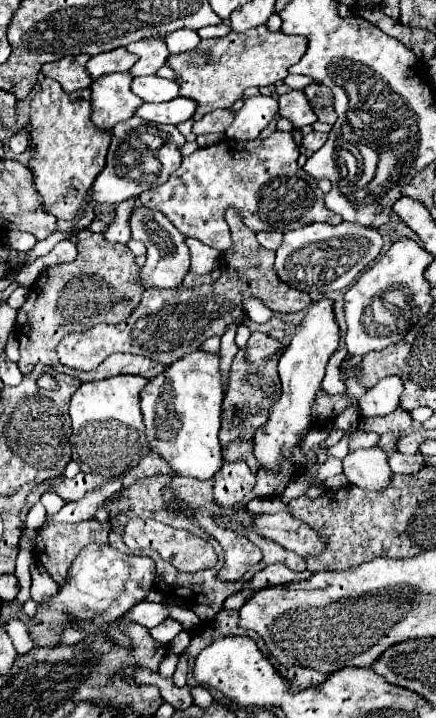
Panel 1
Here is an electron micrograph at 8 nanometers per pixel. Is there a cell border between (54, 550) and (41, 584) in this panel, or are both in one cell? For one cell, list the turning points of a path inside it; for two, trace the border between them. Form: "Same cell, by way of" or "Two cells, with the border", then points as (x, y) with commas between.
Two cells, with the border (36, 560), (42, 563), (42, 566), (44, 566), (44, 568), (50, 573), (50, 576), (52, 576), (52, 578), (58, 583), (58, 586), (61, 587)

